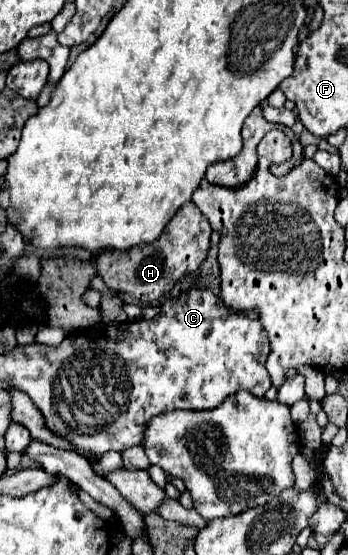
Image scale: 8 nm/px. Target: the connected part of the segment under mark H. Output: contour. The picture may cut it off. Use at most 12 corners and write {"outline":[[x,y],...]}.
{"outline":[[192,201],[162,235],[102,251],[108,289],[158,303],[208,255],[210,223]]}

